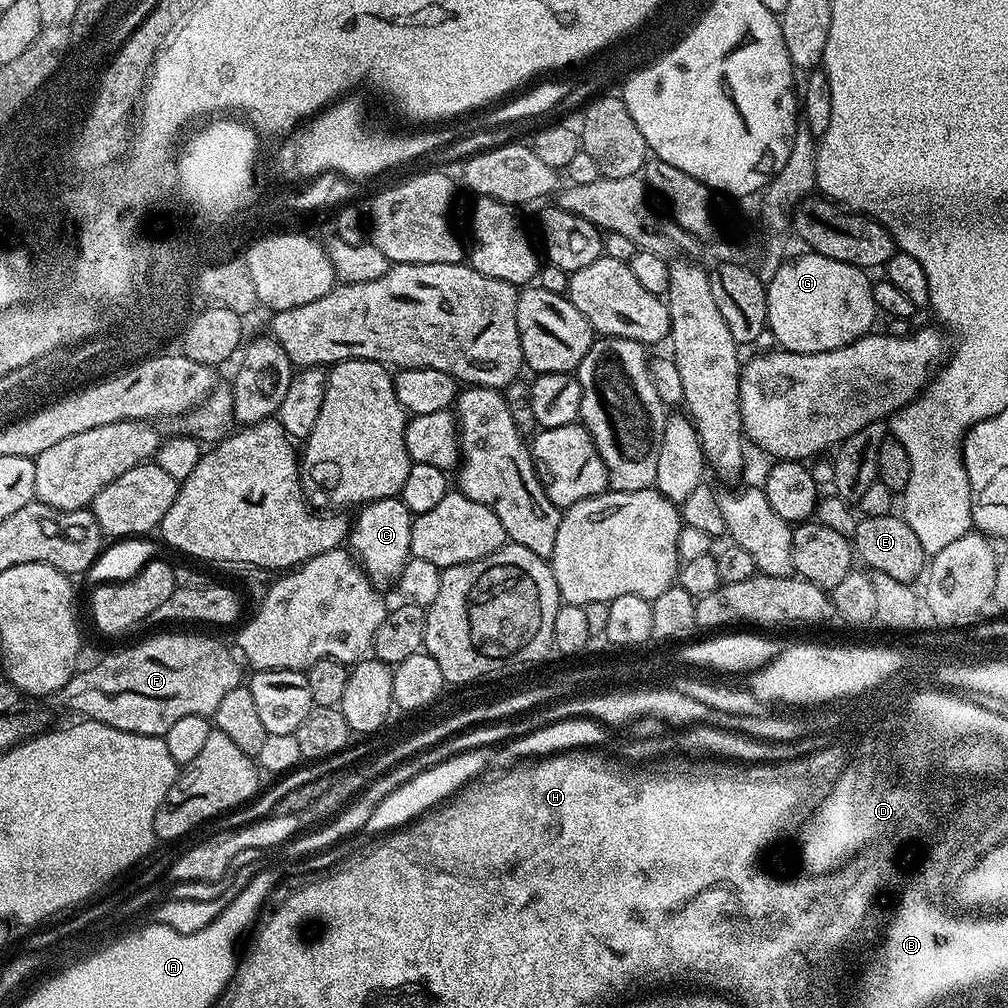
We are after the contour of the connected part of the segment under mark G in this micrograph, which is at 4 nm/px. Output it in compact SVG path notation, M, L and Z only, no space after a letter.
M811 250L805 256L793 255L774 274L772 281L766 284L768 290L768 327L767 331L777 340L785 352L814 354L826 350L838 350L859 336L867 336L873 331L872 323L878 319L876 303L872 297L873 281L868 280L869 273L853 264L838 262L826 258Z

